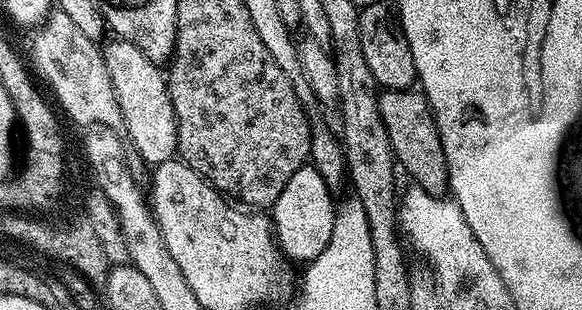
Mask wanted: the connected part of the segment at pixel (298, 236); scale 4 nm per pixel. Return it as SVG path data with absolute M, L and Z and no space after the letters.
M311 165L299 167L282 193L278 193L270 208L270 218L276 241L280 244L285 259L293 264L307 265L326 248L338 210L337 204L332 204L332 195L333 192L326 181L322 181L318 169Z

